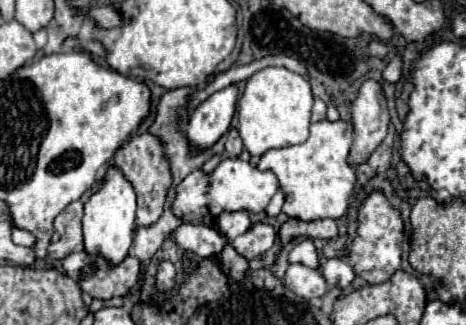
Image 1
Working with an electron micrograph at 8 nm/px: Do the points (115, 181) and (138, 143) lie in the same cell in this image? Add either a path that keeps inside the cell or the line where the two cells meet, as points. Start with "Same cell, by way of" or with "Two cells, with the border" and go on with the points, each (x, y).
Two cells, with the border (111, 162), (123, 171), (125, 178), (127, 178), (127, 180), (131, 182), (133, 188), (135, 189), (137, 205), (137, 227)

